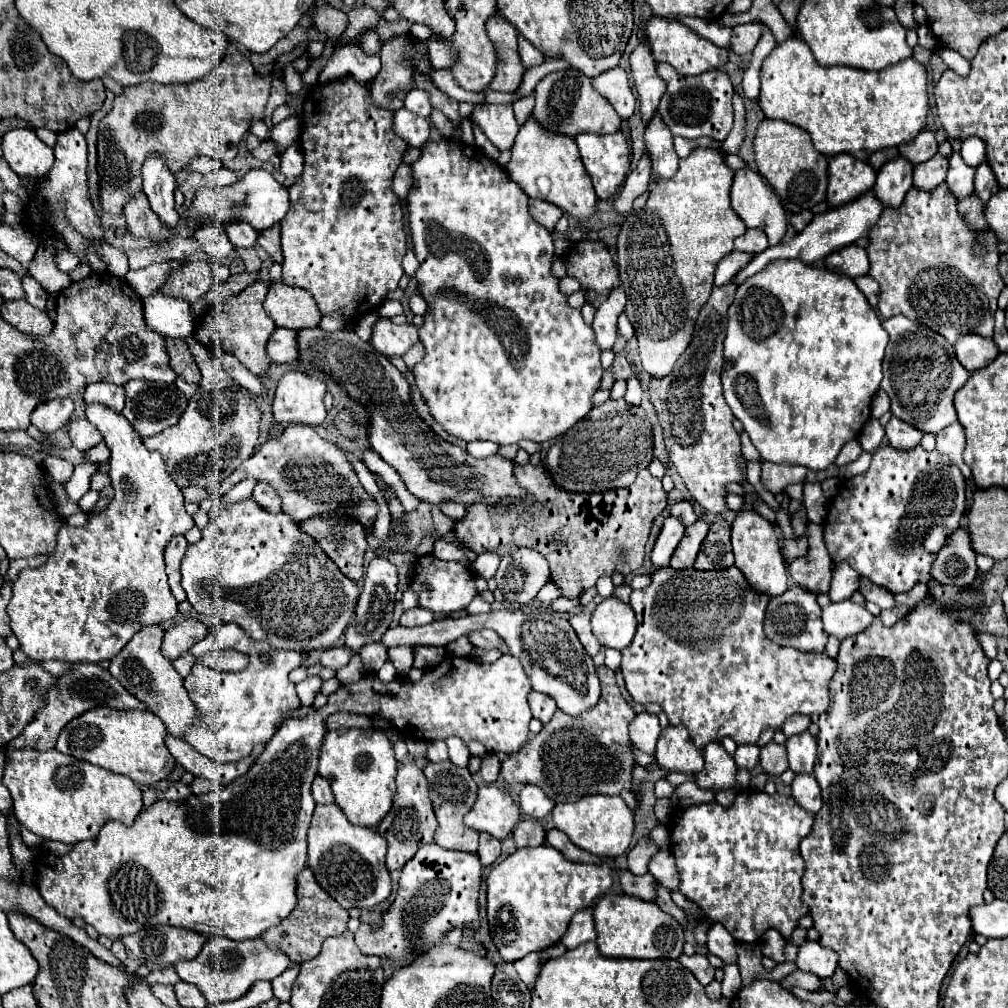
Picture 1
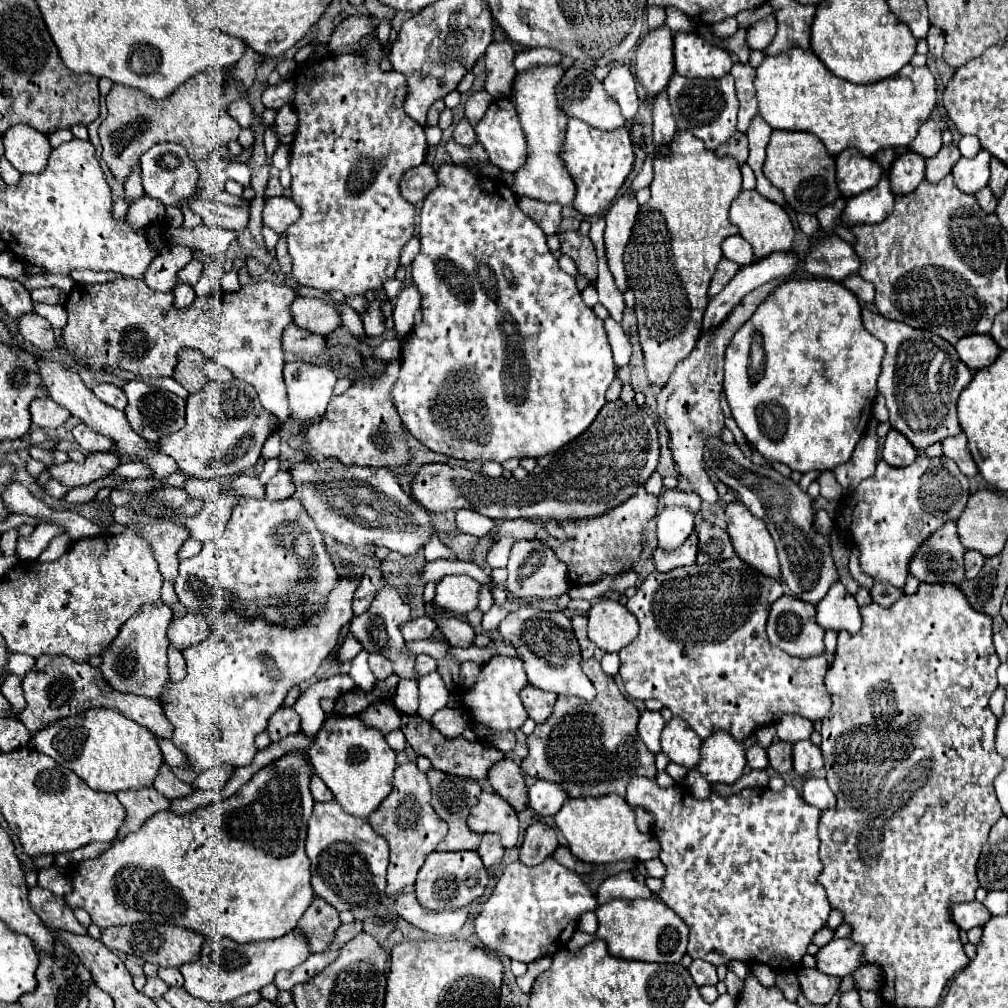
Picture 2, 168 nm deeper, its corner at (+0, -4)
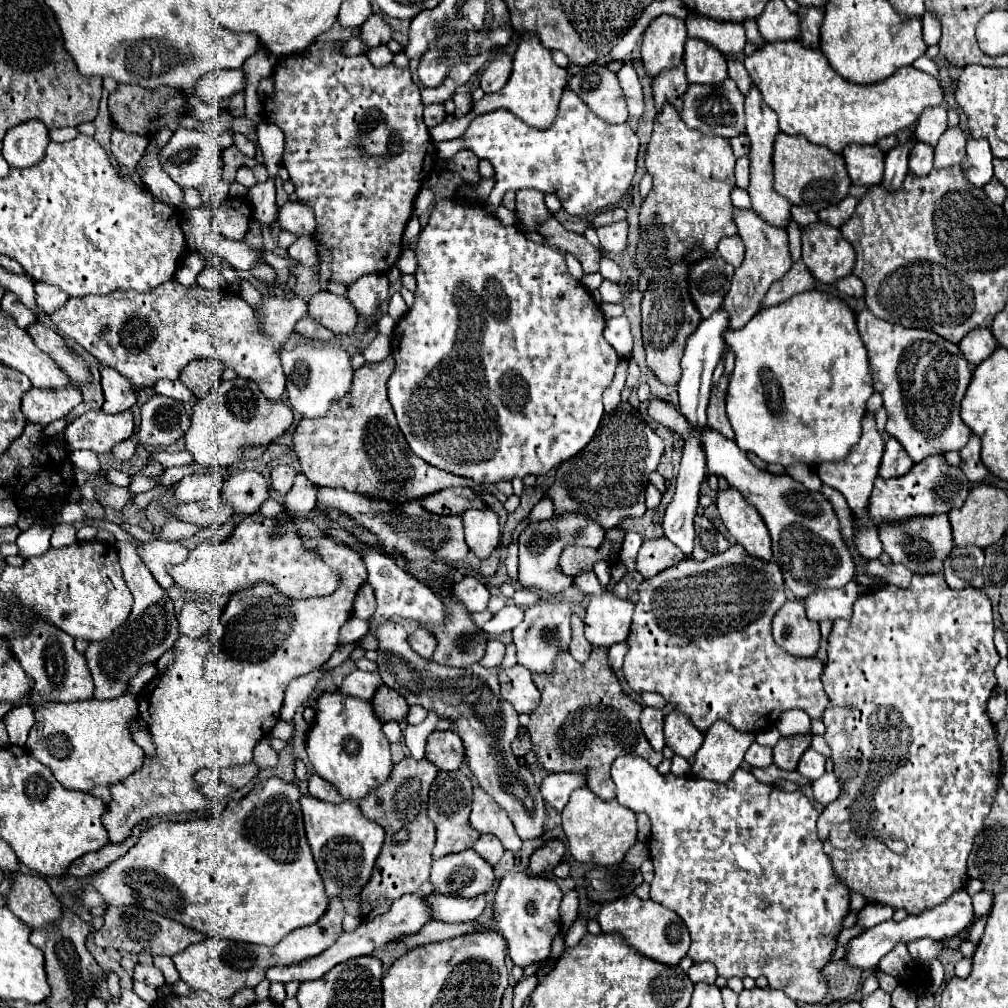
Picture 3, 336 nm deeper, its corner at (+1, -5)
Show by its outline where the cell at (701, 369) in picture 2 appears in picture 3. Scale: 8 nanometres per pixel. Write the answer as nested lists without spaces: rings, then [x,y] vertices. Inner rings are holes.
[[[798,260],[792,264],[792,268],[778,282],[774,282],[768,288],[768,292],[760,304],[760,310],[776,306],[776,304],[788,300],[790,296],[812,290],[812,288],[814,288],[814,278],[812,278],[810,270],[804,266],[804,262]]]

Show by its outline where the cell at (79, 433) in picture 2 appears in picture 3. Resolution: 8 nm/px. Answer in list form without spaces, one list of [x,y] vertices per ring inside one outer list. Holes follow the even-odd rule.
[[[92,410],[76,418],[66,430],[64,436],[72,450],[92,450],[92,452],[110,452],[122,440],[128,440],[134,430],[132,412],[106,414],[102,410]]]

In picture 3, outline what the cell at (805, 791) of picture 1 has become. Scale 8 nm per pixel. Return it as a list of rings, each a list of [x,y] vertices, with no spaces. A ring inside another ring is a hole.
[[[830,772],[830,774],[824,774],[822,778],[814,780],[812,782],[812,794],[814,794],[814,800],[822,806],[828,806],[830,802],[834,802],[840,794],[840,784],[838,784],[836,776]]]

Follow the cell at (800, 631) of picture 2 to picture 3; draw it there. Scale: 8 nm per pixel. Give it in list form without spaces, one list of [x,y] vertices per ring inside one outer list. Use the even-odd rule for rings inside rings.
[[[786,602],[772,618],[772,634],[780,648],[792,656],[816,656],[820,646],[820,628],[804,614],[804,604]]]

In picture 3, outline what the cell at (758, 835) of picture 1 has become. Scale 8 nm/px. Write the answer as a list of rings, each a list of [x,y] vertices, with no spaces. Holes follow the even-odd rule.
[[[620,756],[614,760],[612,764],[612,778],[616,784],[616,792],[618,792],[618,802],[634,812],[646,812],[650,822],[652,822],[652,836],[650,836],[650,860],[654,864],[654,880],[650,884],[650,898],[670,910],[674,910],[686,924],[686,928],[690,930],[690,950],[688,956],[694,962],[712,962],[718,970],[718,976],[722,978],[758,978],[758,976],[766,976],[770,988],[778,988],[782,992],[786,992],[792,1000],[796,1002],[808,1002],[808,1004],[818,1004],[822,1002],[822,998],[826,996],[826,982],[820,976],[820,970],[824,964],[830,962],[830,954],[836,948],[836,936],[840,934],[840,926],[842,926],[842,918],[848,914],[848,902],[850,902],[850,894],[848,890],[844,890],[844,886],[840,886],[840,882],[836,882],[836,878],[832,876],[832,864],[828,862],[826,854],[822,852],[818,834],[816,834],[816,820],[820,816],[820,812],[814,808],[814,804],[800,792],[782,792],[770,784],[762,784],[754,778],[754,774],[746,772],[746,770],[736,770],[736,774],[726,782],[706,782],[702,778],[692,778],[692,776],[674,776],[674,774],[658,774],[658,770],[654,766],[650,766],[644,758],[640,756]]]

